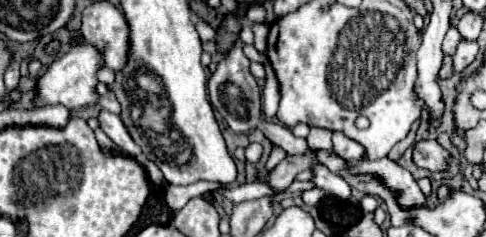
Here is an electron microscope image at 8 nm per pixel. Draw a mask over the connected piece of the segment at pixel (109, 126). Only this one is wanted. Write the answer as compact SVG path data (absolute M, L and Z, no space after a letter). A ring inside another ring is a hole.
M102 110L100 116L98 116L98 120L100 120L100 128L108 134L108 138L112 138L128 156L138 158L142 154L142 148L132 140L132 136L130 136L130 132L124 126L124 122L122 122L120 116L110 114L108 110Z

